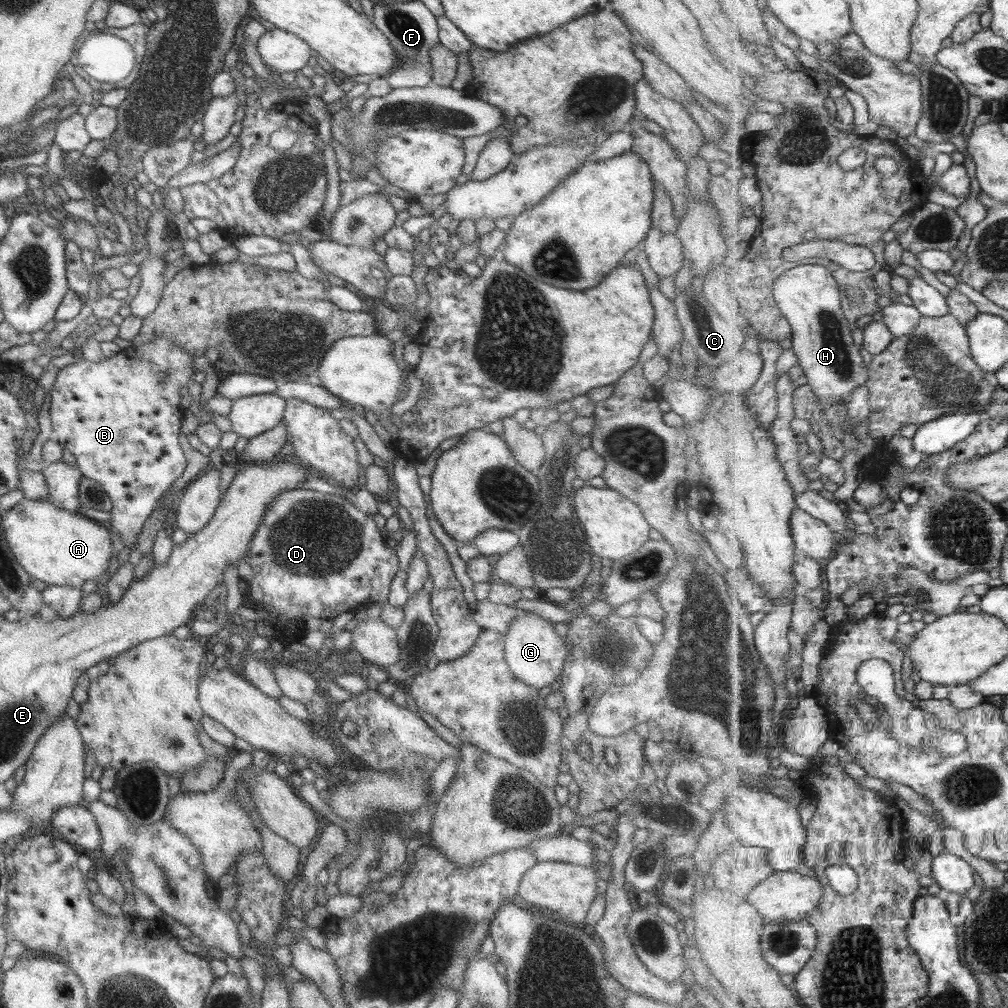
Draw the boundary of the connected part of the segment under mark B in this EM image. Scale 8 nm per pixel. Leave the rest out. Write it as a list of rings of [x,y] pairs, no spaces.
[[[166,337],[137,347],[123,348],[114,356],[97,362],[80,359],[57,370],[49,391],[49,417],[60,444],[76,460],[75,468],[82,477],[95,481],[110,498],[109,530],[119,536],[123,546],[135,548],[139,531],[157,500],[186,467],[186,458],[178,438],[183,411],[179,406],[179,388],[186,386],[195,373],[193,361],[183,349],[171,345]]]

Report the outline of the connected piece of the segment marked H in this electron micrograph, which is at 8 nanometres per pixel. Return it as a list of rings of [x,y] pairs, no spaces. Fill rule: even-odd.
[[[802,262],[787,269],[774,282],[774,300],[793,328],[793,351],[799,366],[803,367],[822,401],[847,404],[857,387],[870,379],[870,368],[865,364],[859,350],[863,348],[853,342],[849,321],[842,308],[842,288],[828,267]]]

